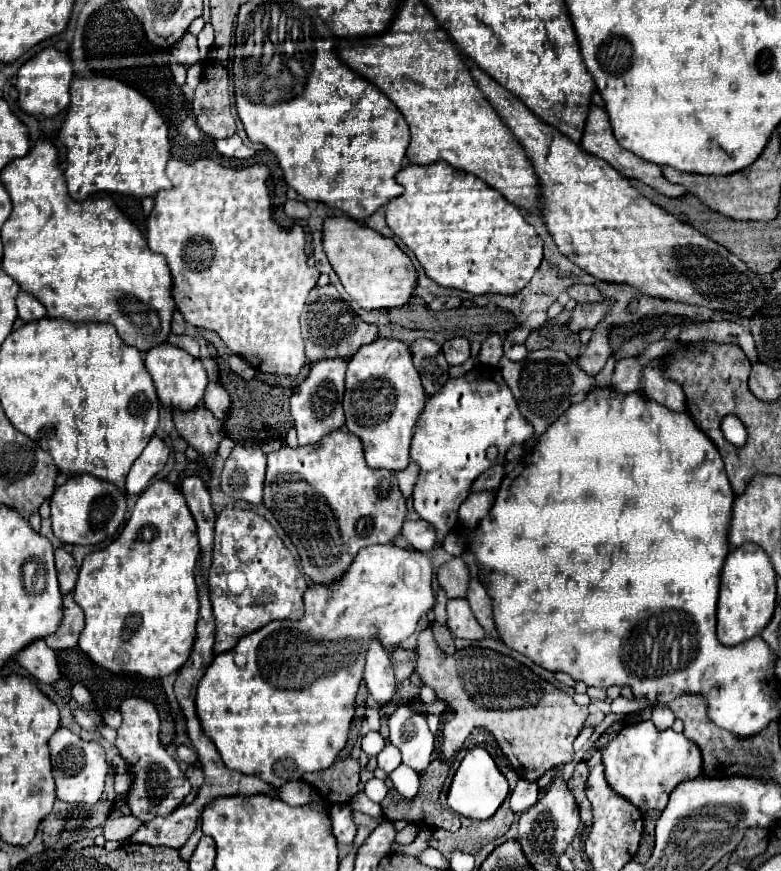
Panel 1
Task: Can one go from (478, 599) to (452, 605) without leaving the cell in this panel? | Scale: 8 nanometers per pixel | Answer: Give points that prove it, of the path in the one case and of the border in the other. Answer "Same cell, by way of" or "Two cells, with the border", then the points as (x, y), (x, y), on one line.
Two cells, with the border (465, 597), (477, 622), (483, 627), (487, 636)

